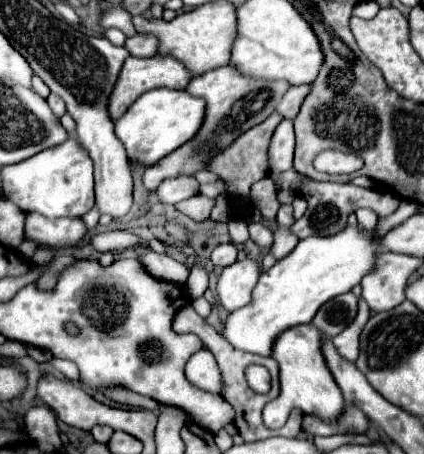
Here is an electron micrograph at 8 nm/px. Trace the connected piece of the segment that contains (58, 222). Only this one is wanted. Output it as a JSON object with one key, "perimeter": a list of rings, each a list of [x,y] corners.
{"perimeter":[[[39,213],[25,215],[25,239],[39,241],[51,249],[79,245],[87,229],[81,219],[47,219]]]}

